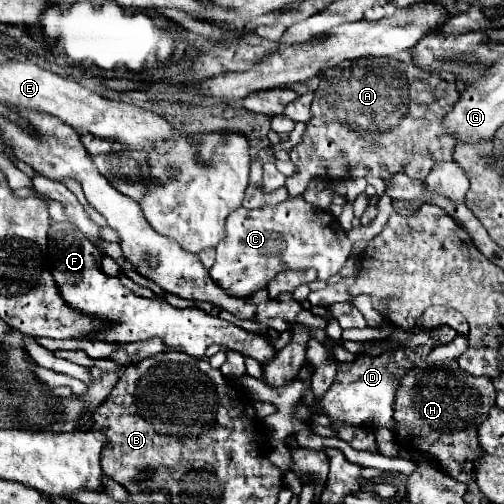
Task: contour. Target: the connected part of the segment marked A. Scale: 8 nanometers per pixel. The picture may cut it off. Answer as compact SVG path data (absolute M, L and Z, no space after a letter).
M362 57L344 61L322 73L322 81L314 93L312 119L302 135L302 141L290 151L290 159L296 165L296 175L286 179L290 195L302 195L312 177L324 179L356 179L356 177L380 177L388 179L394 173L406 173L412 179L426 179L436 161L453 160L456 137L444 127L444 117L454 109L460 97L454 81L426 81L418 77L406 77L384 71L384 59Z

